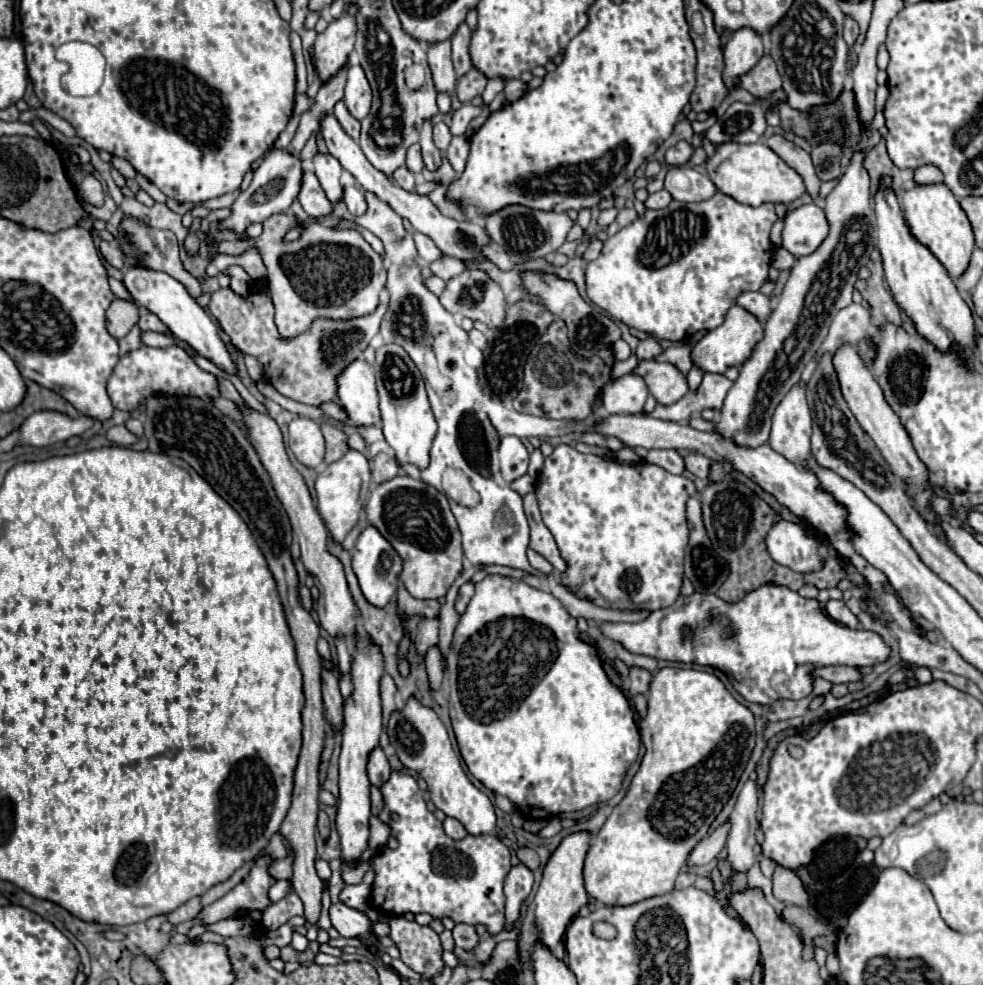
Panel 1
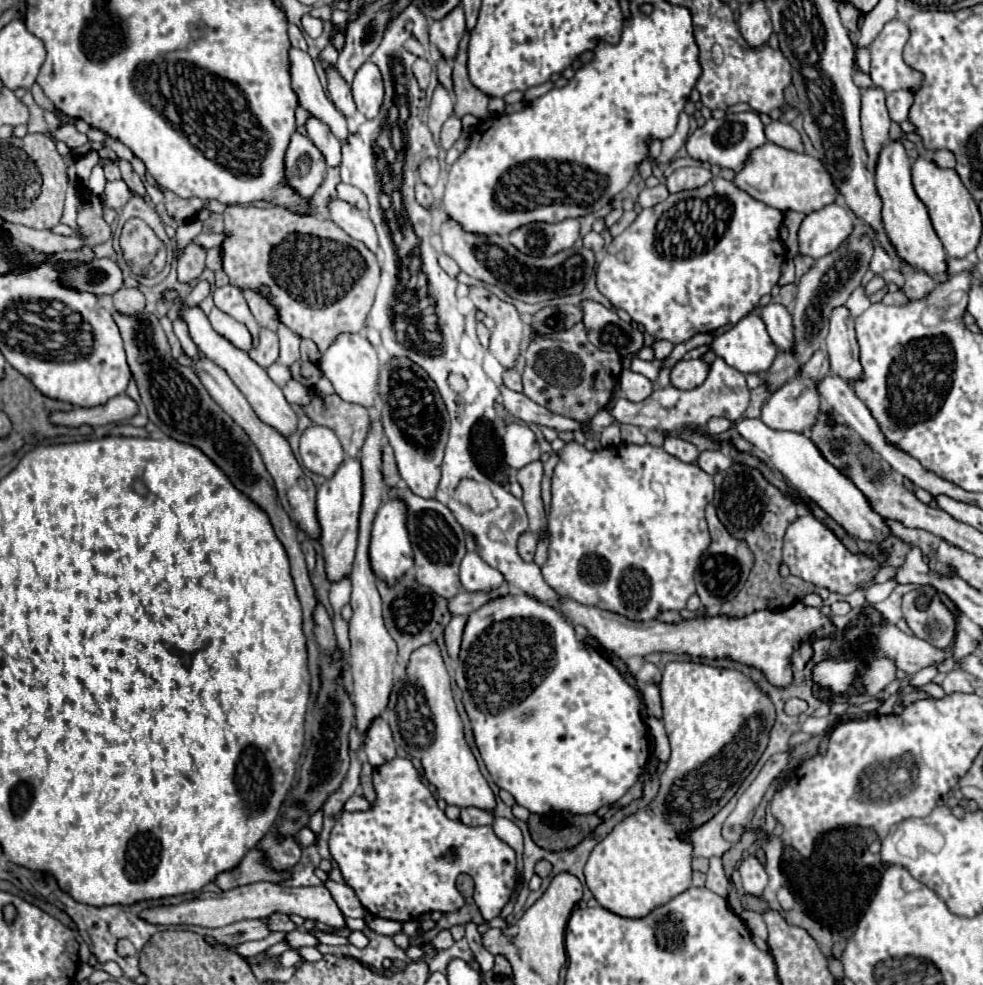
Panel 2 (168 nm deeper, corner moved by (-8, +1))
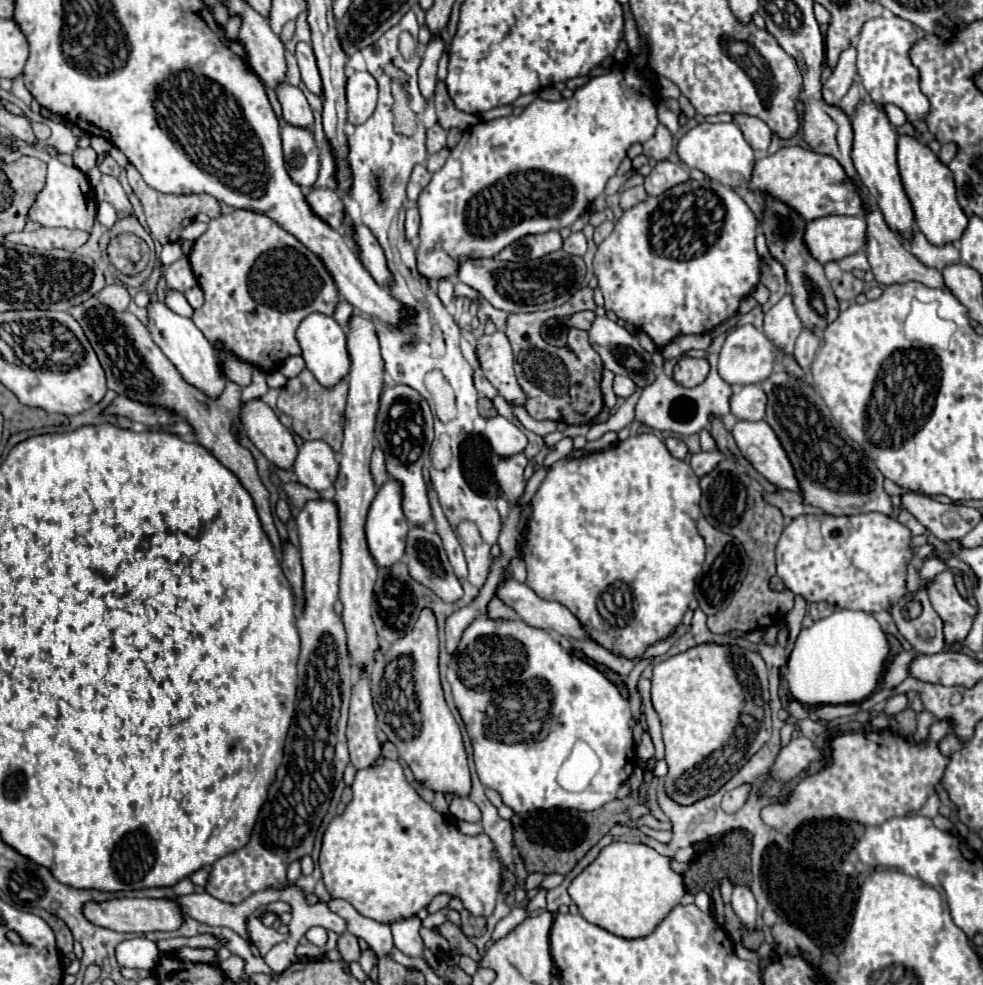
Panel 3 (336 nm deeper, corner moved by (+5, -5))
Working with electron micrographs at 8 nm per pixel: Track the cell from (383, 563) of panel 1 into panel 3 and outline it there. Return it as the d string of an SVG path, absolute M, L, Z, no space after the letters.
M388 480L376 494L366 520L366 540L368 550L380 568L390 568L404 556L404 544L406 544L406 532L408 532L408 520L402 514L402 494L400 484L396 480Z

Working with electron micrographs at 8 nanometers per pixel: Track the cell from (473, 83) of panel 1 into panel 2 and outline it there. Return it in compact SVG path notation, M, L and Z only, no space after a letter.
M466 31L455 56L455 66L453 66L453 94L455 94L455 114L459 118L471 114L475 118L485 118L489 116L487 102L489 98L479 92L471 82L469 82L467 69L467 50L470 40L470 32Z

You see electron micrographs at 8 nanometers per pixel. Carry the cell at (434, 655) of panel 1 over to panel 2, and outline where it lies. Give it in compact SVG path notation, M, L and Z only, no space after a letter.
M453 616L445 628L445 644L447 644L447 652L451 658L459 656L459 646L461 646L465 622L467 622L467 616Z

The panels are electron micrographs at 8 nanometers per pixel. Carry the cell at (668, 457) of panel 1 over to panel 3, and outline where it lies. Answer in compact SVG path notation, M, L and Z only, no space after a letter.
M666 438L666 446L668 446L668 452L674 456L674 458L680 458L680 460L684 460L686 458L686 454L688 454L688 448L686 448L686 444L682 442L682 440L678 440L678 438Z

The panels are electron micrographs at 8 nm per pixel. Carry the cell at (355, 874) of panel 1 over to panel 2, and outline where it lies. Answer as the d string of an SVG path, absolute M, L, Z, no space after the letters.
M395 756L391 762L373 768L373 786L377 792L375 802L365 812L343 812L335 822L329 838L329 850L333 860L345 878L345 884L353 888L363 908L381 918L409 922L427 912L455 912L463 906L465 898L455 886L459 874L473 876L475 892L473 900L479 906L483 918L489 922L509 902L515 886L515 850L499 840L491 826L463 826L459 820L449 820L437 806L431 790L419 780L419 774L409 758Z

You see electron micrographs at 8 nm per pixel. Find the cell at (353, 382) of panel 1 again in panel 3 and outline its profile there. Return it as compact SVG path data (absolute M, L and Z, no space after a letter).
M314 314L302 320L298 326L298 342L302 344L302 358L306 360L306 368L314 374L314 378L324 388L334 388L340 380L348 378L350 374L350 354L346 346L346 330L330 316Z

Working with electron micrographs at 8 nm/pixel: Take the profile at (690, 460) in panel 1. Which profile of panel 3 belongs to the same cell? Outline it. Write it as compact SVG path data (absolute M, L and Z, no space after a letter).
M718 450L698 452L698 454L692 454L692 458L690 458L690 466L692 466L694 474L696 474L698 478L702 478L702 476L706 476L708 472L712 472L712 470L718 466L720 460L722 460L722 454L720 454Z

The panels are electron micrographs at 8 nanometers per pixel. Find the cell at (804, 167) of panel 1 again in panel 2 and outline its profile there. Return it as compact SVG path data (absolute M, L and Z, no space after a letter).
M769 122L765 126L765 136L769 142L777 144L777 146L783 146L787 150L795 150L795 152L803 152L803 144L801 144L801 136L799 132L787 124L787 122Z

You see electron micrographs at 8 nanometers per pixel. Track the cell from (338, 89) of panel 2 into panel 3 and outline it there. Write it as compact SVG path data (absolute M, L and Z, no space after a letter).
M298 42L298 46L296 46L296 58L298 58L302 82L306 84L306 88L312 94L316 94L318 98L322 98L324 96L324 86L322 86L322 78L320 78L320 70L318 70L312 46L304 44L304 42Z

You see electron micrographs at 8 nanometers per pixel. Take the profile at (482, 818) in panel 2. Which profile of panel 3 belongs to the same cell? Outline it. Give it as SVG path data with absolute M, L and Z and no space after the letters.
M456 796L450 804L450 812L458 818L458 820L466 820L466 822L480 822L482 820L482 814L480 814L480 808L470 802L468 798L460 798Z

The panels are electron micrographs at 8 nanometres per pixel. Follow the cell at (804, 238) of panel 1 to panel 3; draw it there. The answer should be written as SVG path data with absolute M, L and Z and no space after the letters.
M822 216L806 224L804 244L820 264L842 260L864 248L866 220L860 216Z

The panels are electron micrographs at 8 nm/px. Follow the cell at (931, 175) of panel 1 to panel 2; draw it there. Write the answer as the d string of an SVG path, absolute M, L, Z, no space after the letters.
M937 150L937 152L933 152L933 160L941 168L955 168L955 156L951 154L951 150Z

